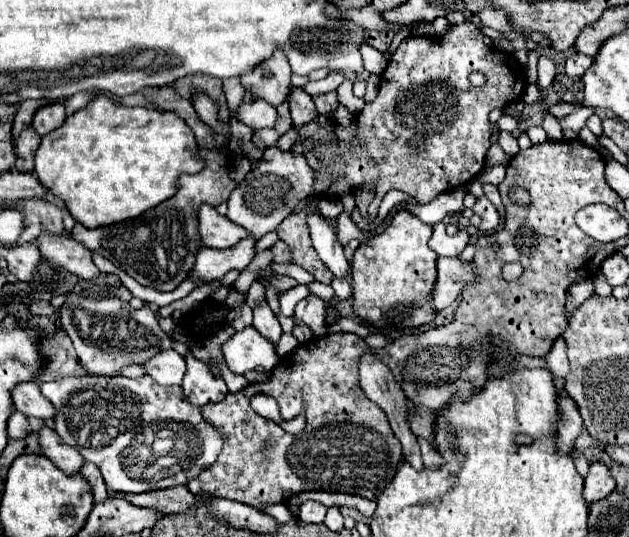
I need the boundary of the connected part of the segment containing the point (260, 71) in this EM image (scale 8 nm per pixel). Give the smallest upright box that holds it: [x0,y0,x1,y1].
[241,50,291,106]

